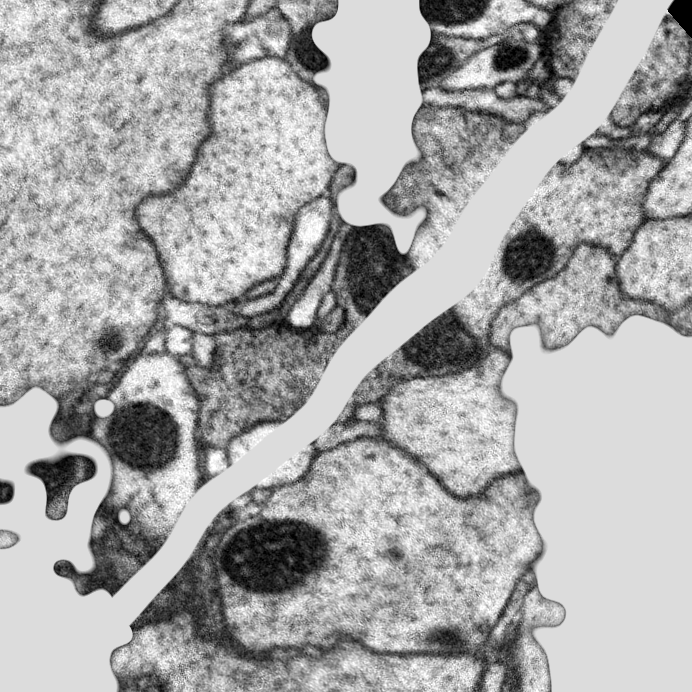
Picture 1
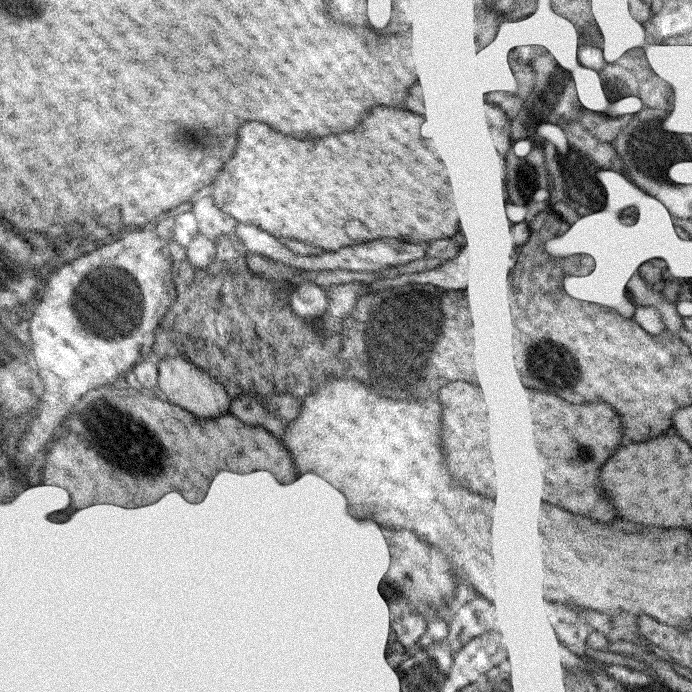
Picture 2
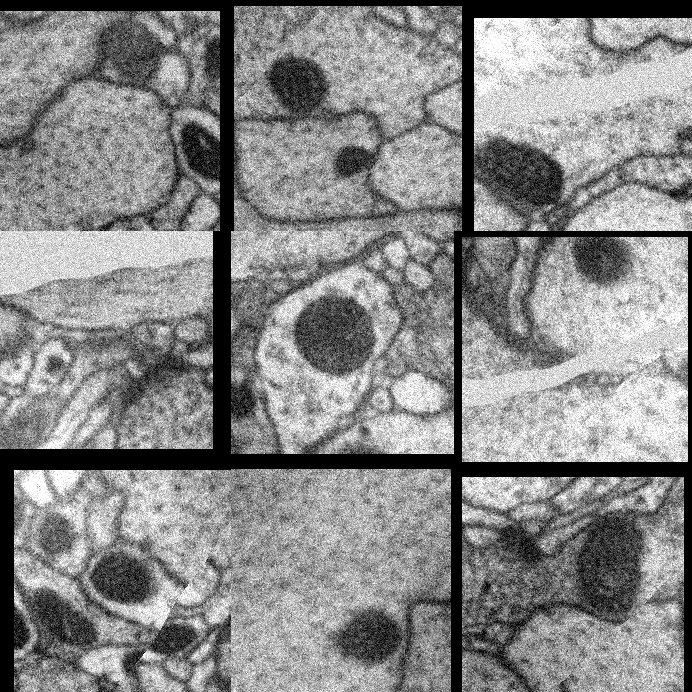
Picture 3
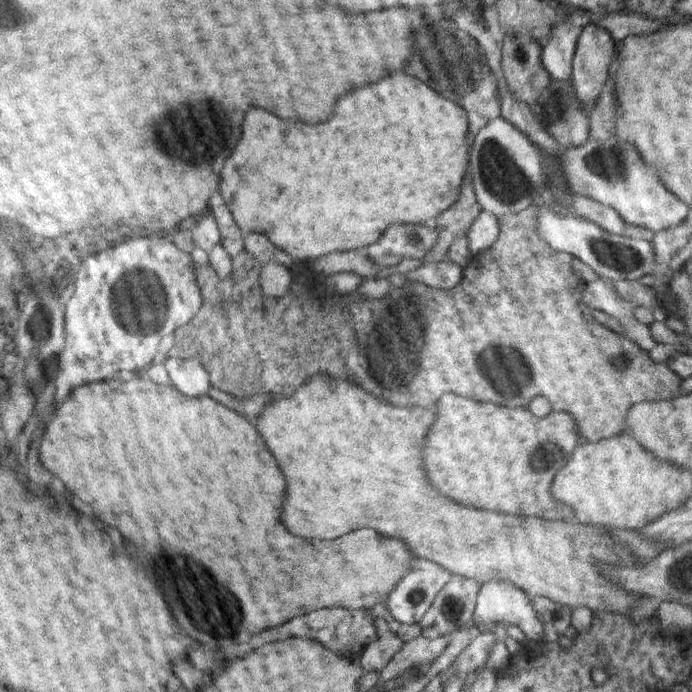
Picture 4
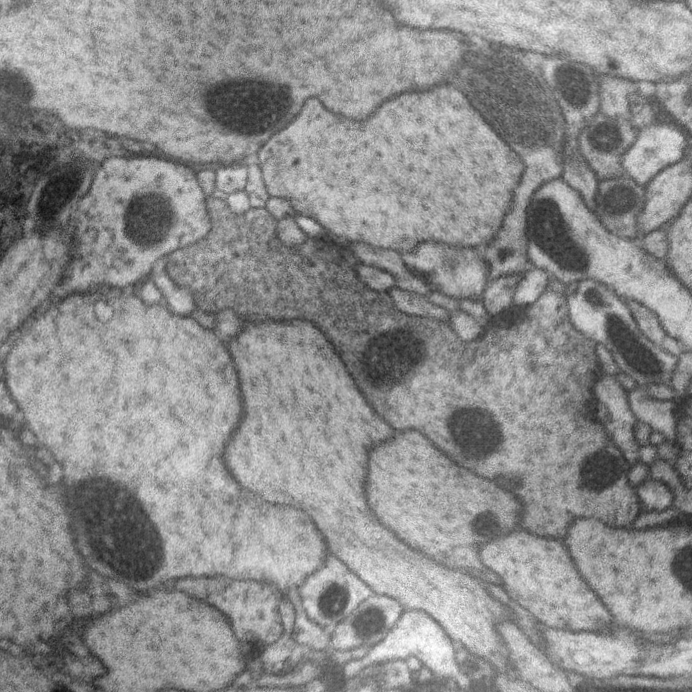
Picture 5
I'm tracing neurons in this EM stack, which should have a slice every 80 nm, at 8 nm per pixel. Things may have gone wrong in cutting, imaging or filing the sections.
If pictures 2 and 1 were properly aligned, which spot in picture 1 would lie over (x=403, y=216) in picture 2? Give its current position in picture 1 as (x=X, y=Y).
(x=291, y=177)

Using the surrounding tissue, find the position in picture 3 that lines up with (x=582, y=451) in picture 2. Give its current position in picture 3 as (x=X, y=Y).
(x=357, y=158)

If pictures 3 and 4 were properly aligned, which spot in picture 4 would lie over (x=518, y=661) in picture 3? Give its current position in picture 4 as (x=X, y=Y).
(x=288, y=443)

